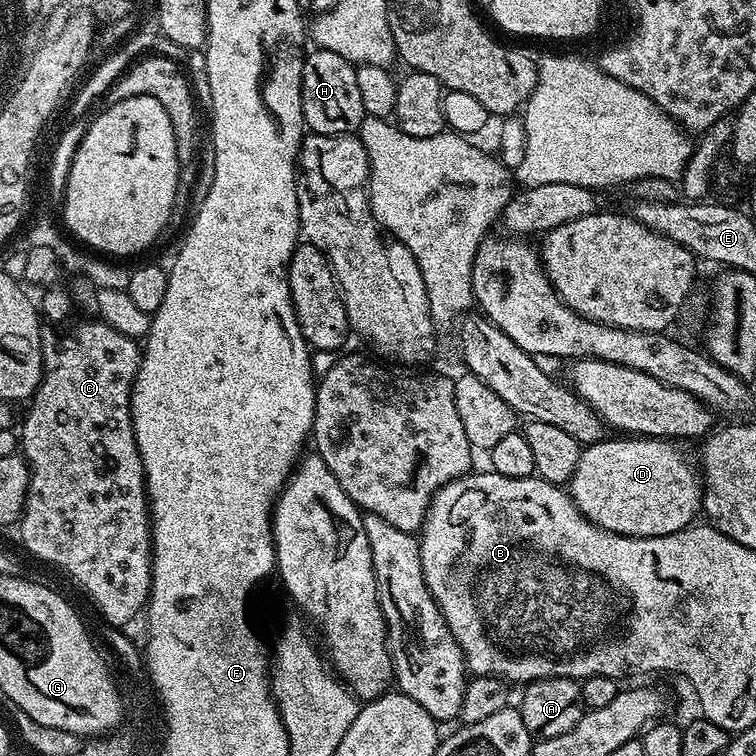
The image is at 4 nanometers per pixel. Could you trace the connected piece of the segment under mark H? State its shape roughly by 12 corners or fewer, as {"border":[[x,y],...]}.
{"border":[[309,51],[302,110],[309,133],[347,136],[366,115],[356,68]]}

